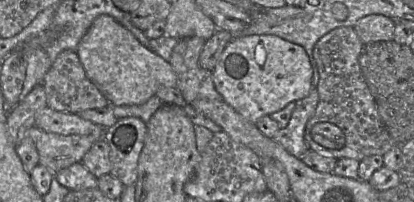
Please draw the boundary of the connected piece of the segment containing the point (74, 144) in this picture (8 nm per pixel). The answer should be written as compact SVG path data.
M35 125L26 131L26 136L36 145L39 164L57 174L75 163L82 163L91 147L103 139L104 130L97 127L89 135L63 136L45 132Z

